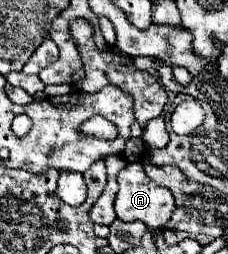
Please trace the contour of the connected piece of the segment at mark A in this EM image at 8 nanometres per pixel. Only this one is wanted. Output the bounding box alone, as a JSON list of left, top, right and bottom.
[115,163,175,229]

